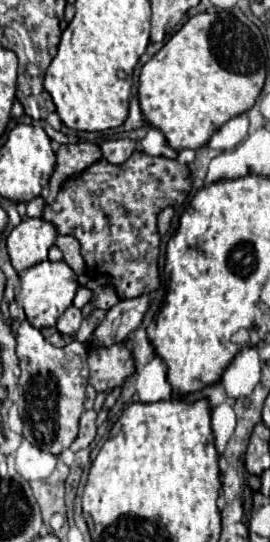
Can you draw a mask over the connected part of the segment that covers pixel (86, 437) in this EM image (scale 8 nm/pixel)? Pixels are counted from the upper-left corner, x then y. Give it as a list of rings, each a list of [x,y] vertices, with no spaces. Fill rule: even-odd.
[[[87,410],[87,412],[83,412],[83,416],[81,416],[81,424],[79,424],[79,436],[75,438],[75,442],[69,446],[69,450],[71,452],[77,452],[77,450],[83,450],[83,448],[87,448],[91,442],[93,442],[93,438],[95,438],[95,418],[97,418],[97,412],[95,410]]]

